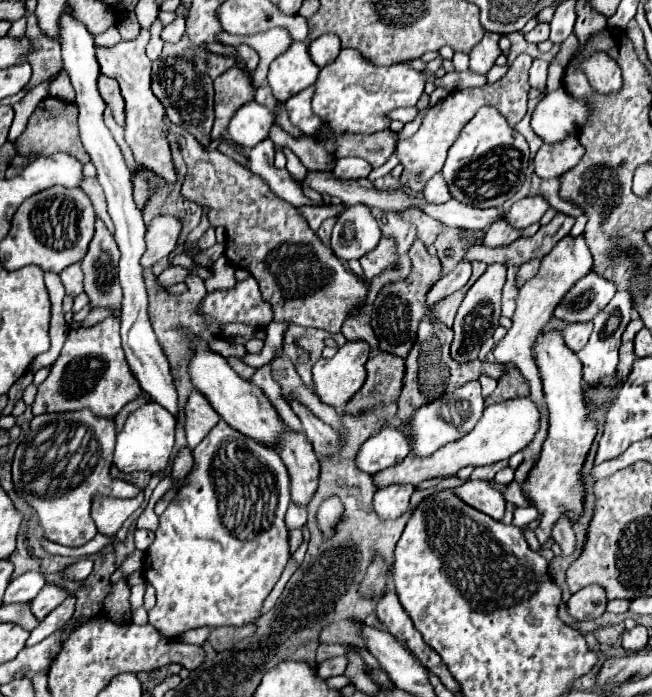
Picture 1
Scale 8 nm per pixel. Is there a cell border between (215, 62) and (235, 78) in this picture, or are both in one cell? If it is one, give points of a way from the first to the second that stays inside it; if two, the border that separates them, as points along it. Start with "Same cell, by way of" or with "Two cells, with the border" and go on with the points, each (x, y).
Two cells, with the border (213, 79), (218, 78), (218, 76), (221, 76), (222, 74), (224, 74), (224, 72), (227, 72), (230, 68), (233, 68), (235, 65)

